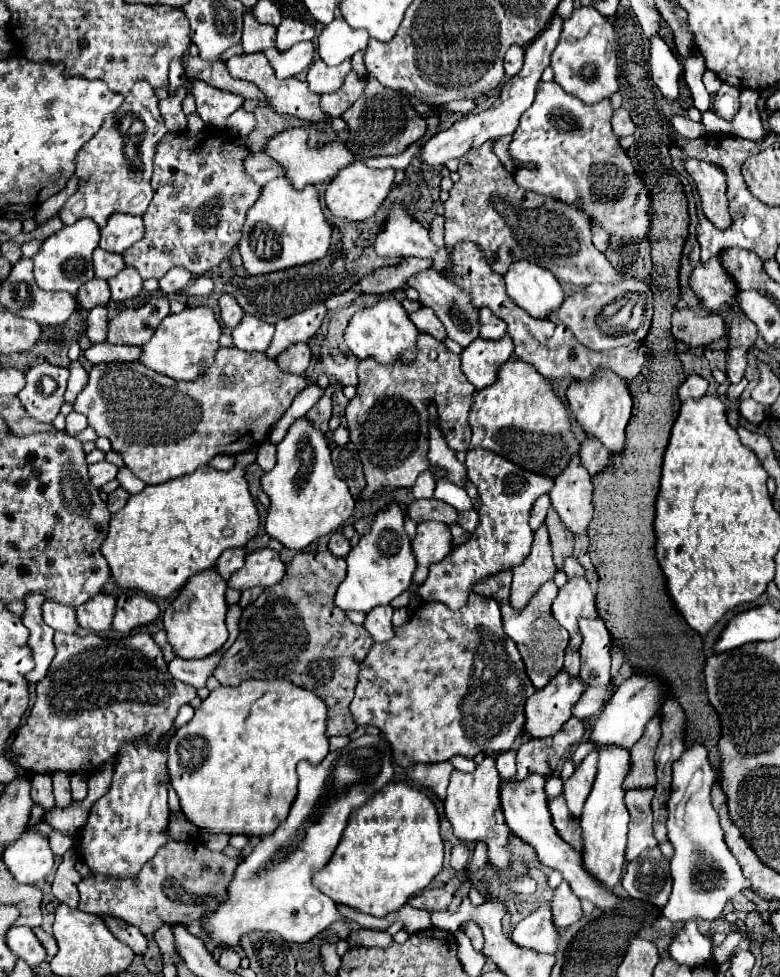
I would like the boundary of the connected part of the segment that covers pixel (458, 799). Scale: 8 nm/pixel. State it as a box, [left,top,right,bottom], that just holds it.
[444,756,512,868]

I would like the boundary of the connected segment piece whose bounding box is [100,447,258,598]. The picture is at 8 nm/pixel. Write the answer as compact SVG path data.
M257 447L237 454L234 468L228 472L202 466L192 474L180 476L178 480L146 486L142 492L132 494L126 506L112 514L108 536L100 546L100 552L106 558L116 584L124 590L140 590L152 598L168 598L172 592L180 590L190 576L214 566L224 550L246 546L258 530L258 512L245 478L245 469L255 462L256 454Z

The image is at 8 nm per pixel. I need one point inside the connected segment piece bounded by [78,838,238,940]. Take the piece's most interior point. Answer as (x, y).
(182, 883)

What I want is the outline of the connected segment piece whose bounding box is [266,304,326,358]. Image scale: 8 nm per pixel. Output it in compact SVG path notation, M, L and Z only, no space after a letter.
M318 304L296 316L290 316L290 320L280 320L276 324L276 332L270 348L266 350L266 356L276 358L286 346L290 346L290 342L306 342L308 338L312 338L320 330L324 316L326 316L326 306Z

